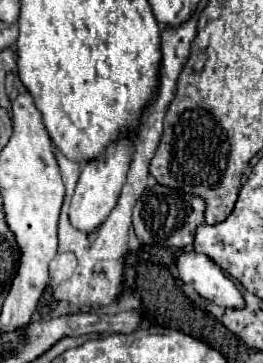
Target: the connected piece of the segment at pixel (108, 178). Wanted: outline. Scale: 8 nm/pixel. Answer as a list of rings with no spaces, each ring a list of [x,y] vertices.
[[[122,139],[122,141],[114,143],[112,147],[108,147],[100,161],[92,161],[92,163],[84,165],[80,179],[76,183],[76,191],[72,195],[72,203],[70,203],[70,223],[74,229],[92,233],[106,221],[106,217],[114,209],[114,205],[120,197],[120,189],[126,181],[126,173],[130,167],[130,153],[132,153],[132,141]]]

